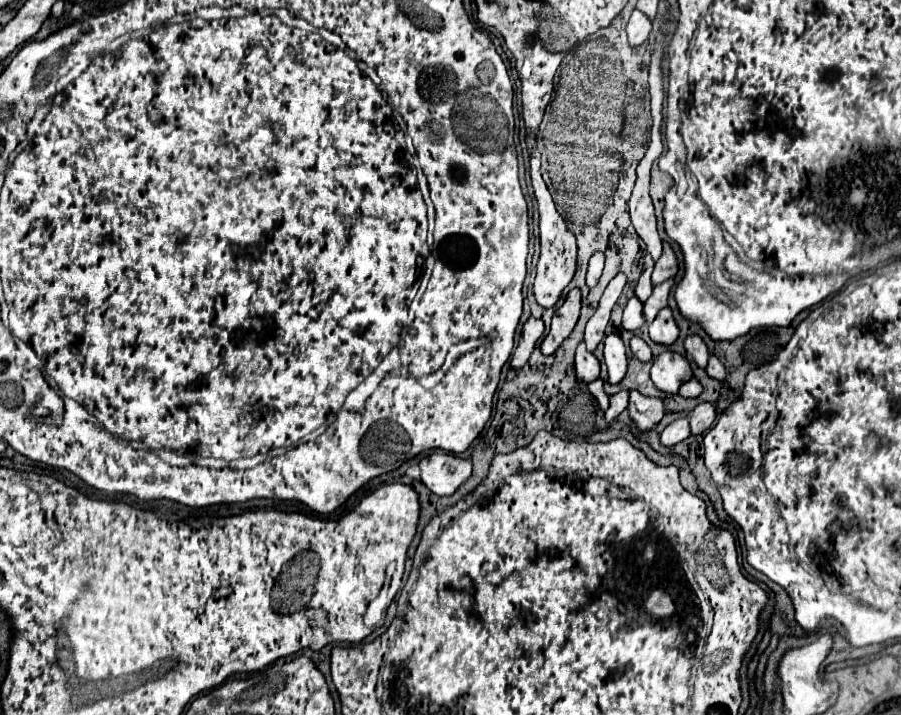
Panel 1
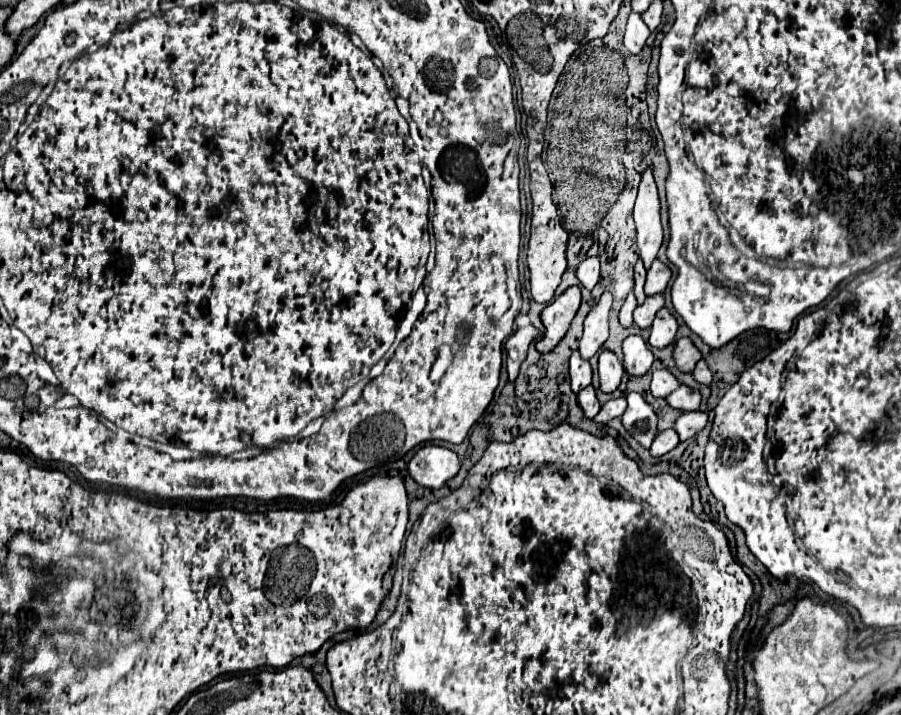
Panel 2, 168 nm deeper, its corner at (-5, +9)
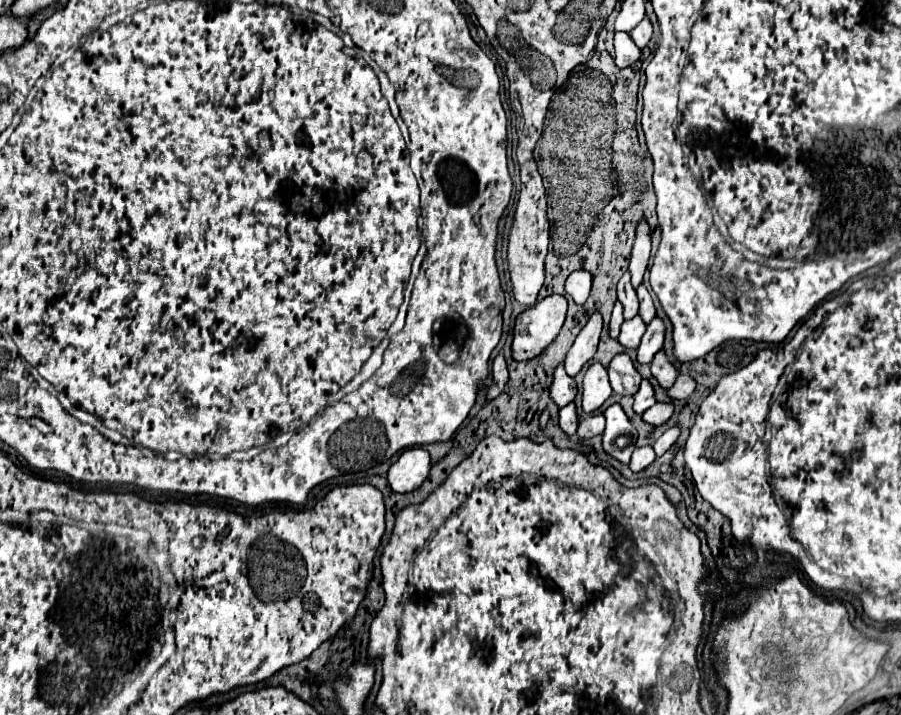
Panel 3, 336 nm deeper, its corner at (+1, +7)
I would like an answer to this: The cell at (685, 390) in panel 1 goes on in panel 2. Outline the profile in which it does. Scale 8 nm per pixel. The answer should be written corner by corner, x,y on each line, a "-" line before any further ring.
680,385
674,393
670,393
666,397
666,401
676,407
676,409
682,409
682,411
692,411
692,409
698,409
700,407
700,401
702,401
702,395
698,389
692,389
688,385

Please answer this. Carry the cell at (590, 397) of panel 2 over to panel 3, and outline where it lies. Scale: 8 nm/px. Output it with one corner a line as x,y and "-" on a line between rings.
570,403
566,407
560,409
560,429
572,437
576,433
576,427
578,427
578,415
576,415
576,405

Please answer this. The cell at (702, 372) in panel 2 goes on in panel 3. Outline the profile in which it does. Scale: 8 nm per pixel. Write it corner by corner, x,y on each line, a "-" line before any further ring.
678,375
676,383
666,393
668,393
668,397
672,401
680,401
680,399
688,399
692,395
694,387
696,387
696,383
694,383
694,379
690,375

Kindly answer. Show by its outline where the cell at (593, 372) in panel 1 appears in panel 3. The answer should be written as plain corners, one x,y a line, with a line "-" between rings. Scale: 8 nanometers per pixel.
558,365
554,371
554,381
550,387
550,397
558,407
564,407
574,401
576,397
576,383
572,377
566,375
564,365

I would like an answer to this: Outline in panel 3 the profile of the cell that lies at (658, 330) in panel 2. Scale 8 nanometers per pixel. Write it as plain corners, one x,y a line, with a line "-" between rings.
656,317
648,325
648,329
640,341
636,361
638,363
650,363
652,357
662,349
662,343
664,343
664,323
662,323
662,319

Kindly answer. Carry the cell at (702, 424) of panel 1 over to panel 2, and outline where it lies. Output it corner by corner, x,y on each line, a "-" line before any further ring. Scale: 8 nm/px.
696,409
696,411
686,411
686,413
682,413
682,415
678,417
674,429
678,431
680,441
686,441
686,439
694,437
698,431
702,431
702,429
706,427
706,423
708,423
708,413

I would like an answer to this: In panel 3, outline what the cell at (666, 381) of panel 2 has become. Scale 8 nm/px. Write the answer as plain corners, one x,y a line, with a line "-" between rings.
642,381
642,385
640,385
640,389
638,389
638,393
634,395
634,413
638,413
638,415
642,415
646,409
650,409
652,405
656,403
656,399
654,399
654,391
652,391
652,385
650,385
650,381

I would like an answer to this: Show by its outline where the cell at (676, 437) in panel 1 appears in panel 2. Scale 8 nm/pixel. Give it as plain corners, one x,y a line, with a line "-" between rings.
666,429
666,431
662,431
662,433
656,437
656,441
654,441
652,447
650,447
650,453
652,453
654,457
662,457
662,455
666,455
668,451
672,451
678,443
680,443
678,433
674,433
674,429

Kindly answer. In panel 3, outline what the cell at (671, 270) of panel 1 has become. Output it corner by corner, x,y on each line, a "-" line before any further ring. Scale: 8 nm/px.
640,285
640,287
638,287
638,301
640,301
638,315
640,315
640,317
642,317
642,321
648,325
648,323
654,319
656,311
654,311
652,297
650,297
650,293
648,293
648,289
646,289
644,285

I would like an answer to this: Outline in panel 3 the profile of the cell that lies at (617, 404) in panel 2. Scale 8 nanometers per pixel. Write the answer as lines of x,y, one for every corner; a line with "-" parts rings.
592,415
592,417
580,419
576,437
584,441
584,439
592,439
592,437
600,435
602,431
604,431
604,415

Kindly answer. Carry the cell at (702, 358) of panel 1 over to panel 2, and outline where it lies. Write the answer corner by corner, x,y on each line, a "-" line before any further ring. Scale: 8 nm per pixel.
682,337
676,341
674,359
676,359
676,365
680,371
694,371
696,363
702,359
702,353
688,337

